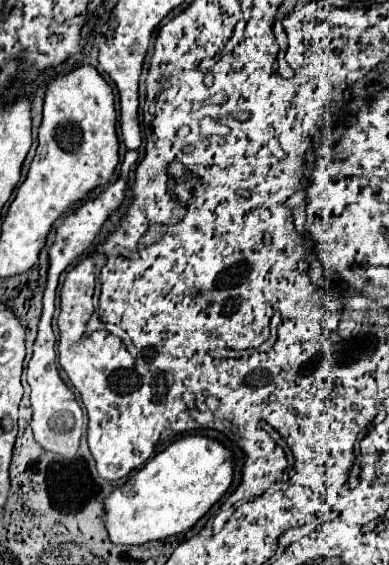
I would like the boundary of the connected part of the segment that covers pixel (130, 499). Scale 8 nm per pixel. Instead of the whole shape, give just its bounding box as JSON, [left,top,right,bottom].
[103,435,233,545]

